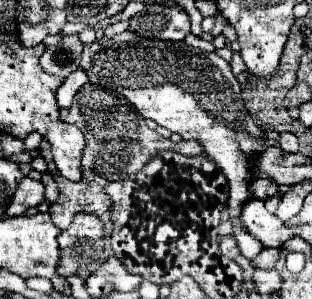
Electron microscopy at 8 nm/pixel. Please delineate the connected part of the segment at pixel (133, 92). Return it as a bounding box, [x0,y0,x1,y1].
[80,31,268,261]

